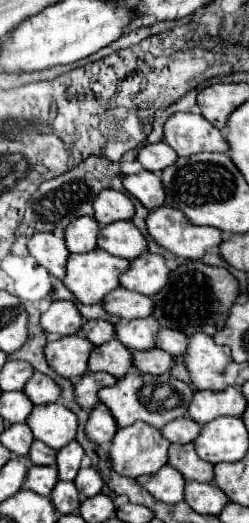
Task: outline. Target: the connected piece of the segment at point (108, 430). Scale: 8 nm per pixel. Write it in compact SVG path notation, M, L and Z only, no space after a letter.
M99 405L99 407L95 407L91 411L91 417L89 417L87 427L85 427L85 433L97 445L109 447L117 429L119 427L115 427L115 419L111 419L111 411L107 411L107 407Z

